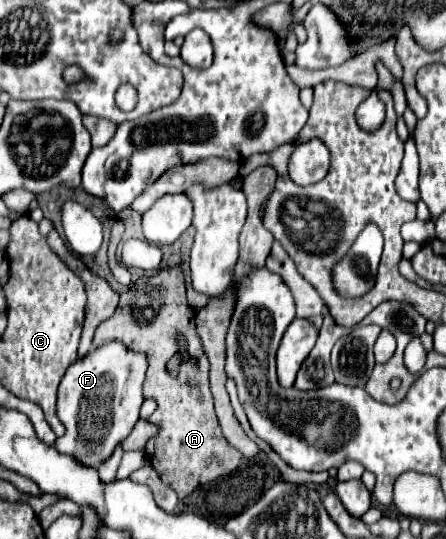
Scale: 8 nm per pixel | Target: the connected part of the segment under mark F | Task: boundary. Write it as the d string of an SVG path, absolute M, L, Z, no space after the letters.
M116 339L76 359L66 369L58 387L58 417L66 427L66 435L56 439L56 449L74 455L84 465L98 467L114 451L116 443L130 435L140 417L146 369L148 357L124 347L124 343Z

